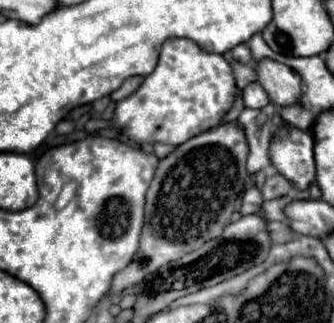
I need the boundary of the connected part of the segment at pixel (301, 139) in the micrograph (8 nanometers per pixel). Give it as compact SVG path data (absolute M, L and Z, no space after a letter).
M284 124L278 134L274 134L272 142L270 142L270 162L272 166L282 174L286 176L296 188L304 190L308 188L314 178L316 178L316 166L314 166L314 138L310 132L304 132L304 130L298 130L296 126L292 124Z

